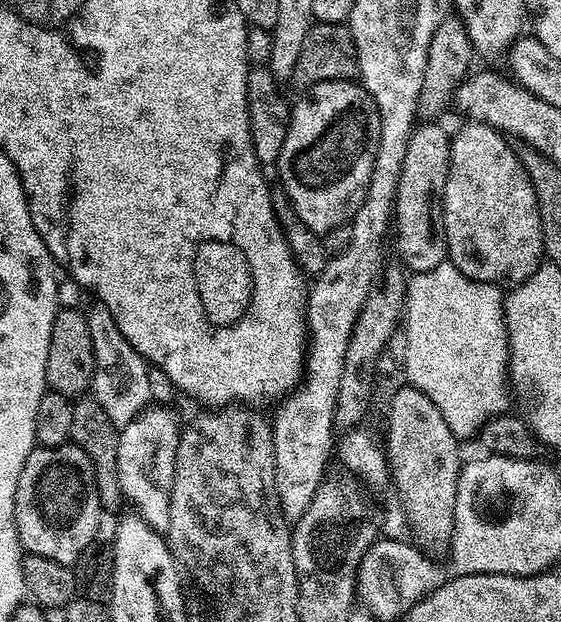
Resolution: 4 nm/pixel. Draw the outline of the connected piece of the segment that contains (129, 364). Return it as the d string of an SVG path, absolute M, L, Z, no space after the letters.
M92 303L89 309L83 310L86 327L90 327L90 339L94 343L94 375L92 376L91 396L102 403L102 411L110 415L110 423L117 427L129 423L144 409L149 408L153 397L150 393L148 378L149 364L144 356L118 331L118 323L114 323L114 315L110 315L110 307Z

